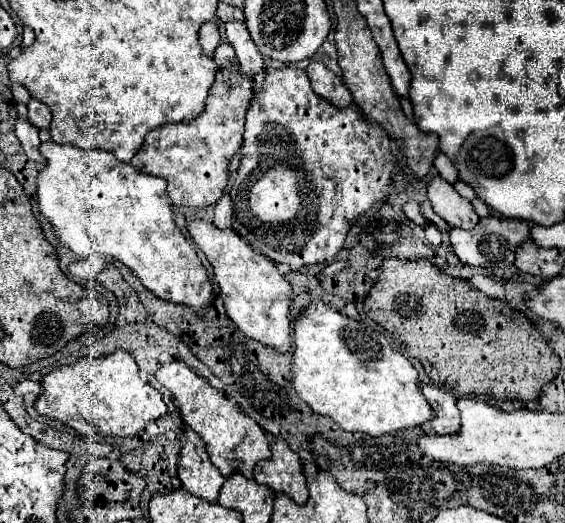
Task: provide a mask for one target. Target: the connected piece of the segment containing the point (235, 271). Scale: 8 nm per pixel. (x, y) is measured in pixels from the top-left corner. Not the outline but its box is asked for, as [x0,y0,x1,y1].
[188,221,292,353]

